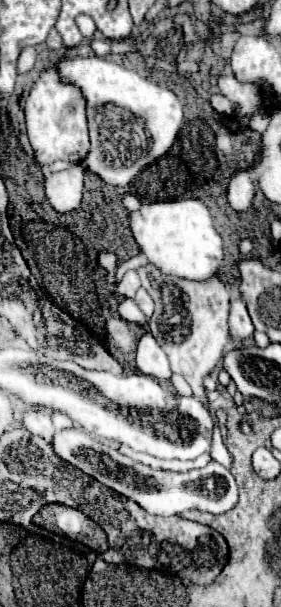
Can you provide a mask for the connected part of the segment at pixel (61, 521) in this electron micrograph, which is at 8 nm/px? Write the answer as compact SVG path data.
M48 504L38 512L36 518L42 518L42 524L46 524L44 528L60 530L68 538L86 544L96 552L104 552L108 548L104 530L76 508L68 508L62 504Z

